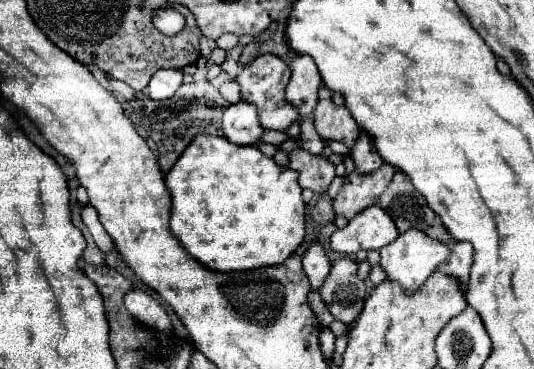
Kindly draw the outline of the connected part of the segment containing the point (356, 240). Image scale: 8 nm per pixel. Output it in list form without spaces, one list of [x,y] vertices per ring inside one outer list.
[[[368,206],[356,214],[344,228],[330,236],[330,248],[338,254],[356,254],[360,250],[380,250],[396,240],[398,230],[382,208]]]

